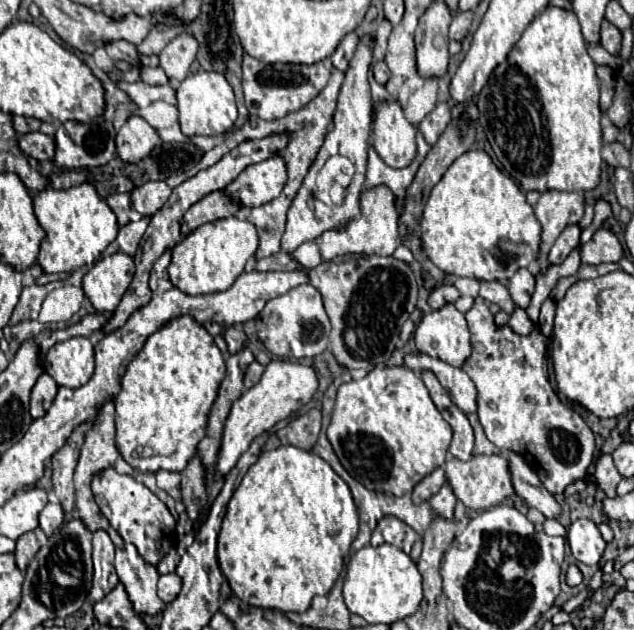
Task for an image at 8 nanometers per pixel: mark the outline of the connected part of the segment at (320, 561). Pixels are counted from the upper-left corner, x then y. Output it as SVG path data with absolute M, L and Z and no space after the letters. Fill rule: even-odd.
M280 445L278 449L264 451L258 461L250 465L242 483L234 491L218 533L218 563L230 589L244 603L262 609L278 609L282 613L304 613L314 595L328 595L356 535L358 515L348 485L316 453L292 445Z

